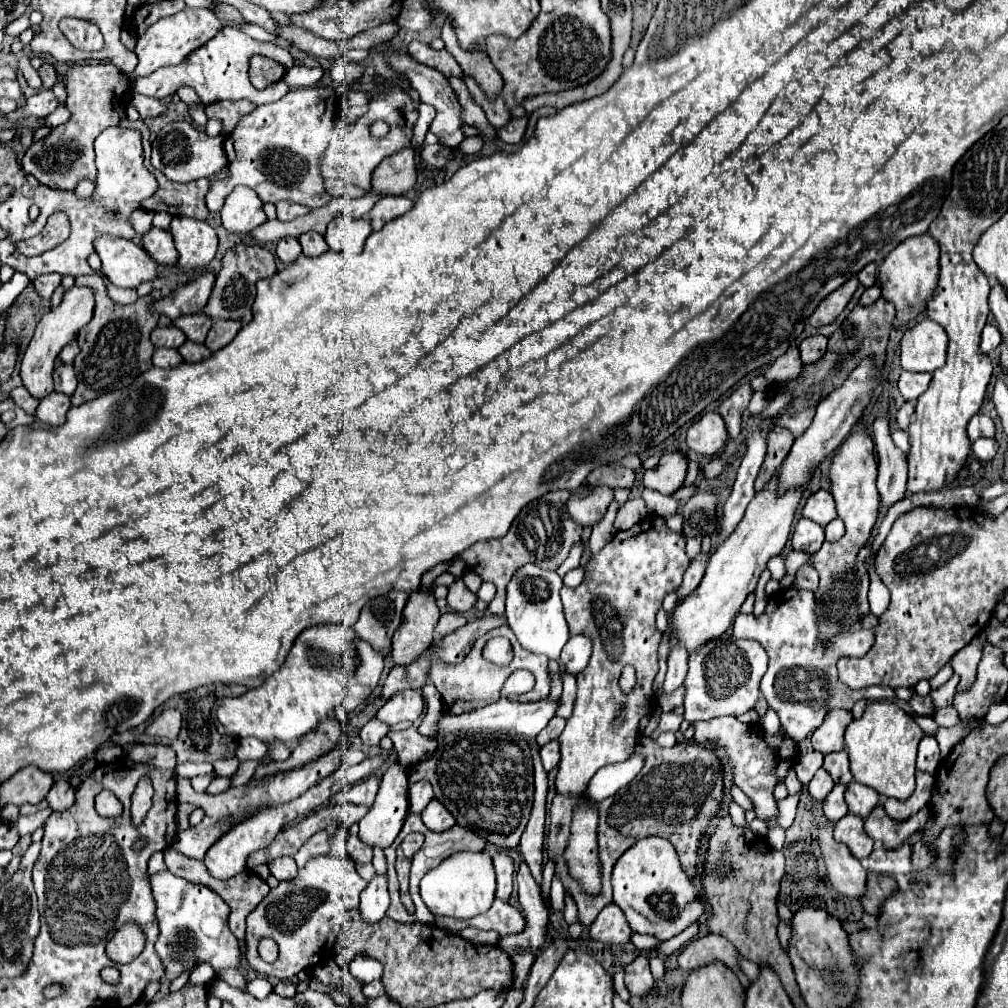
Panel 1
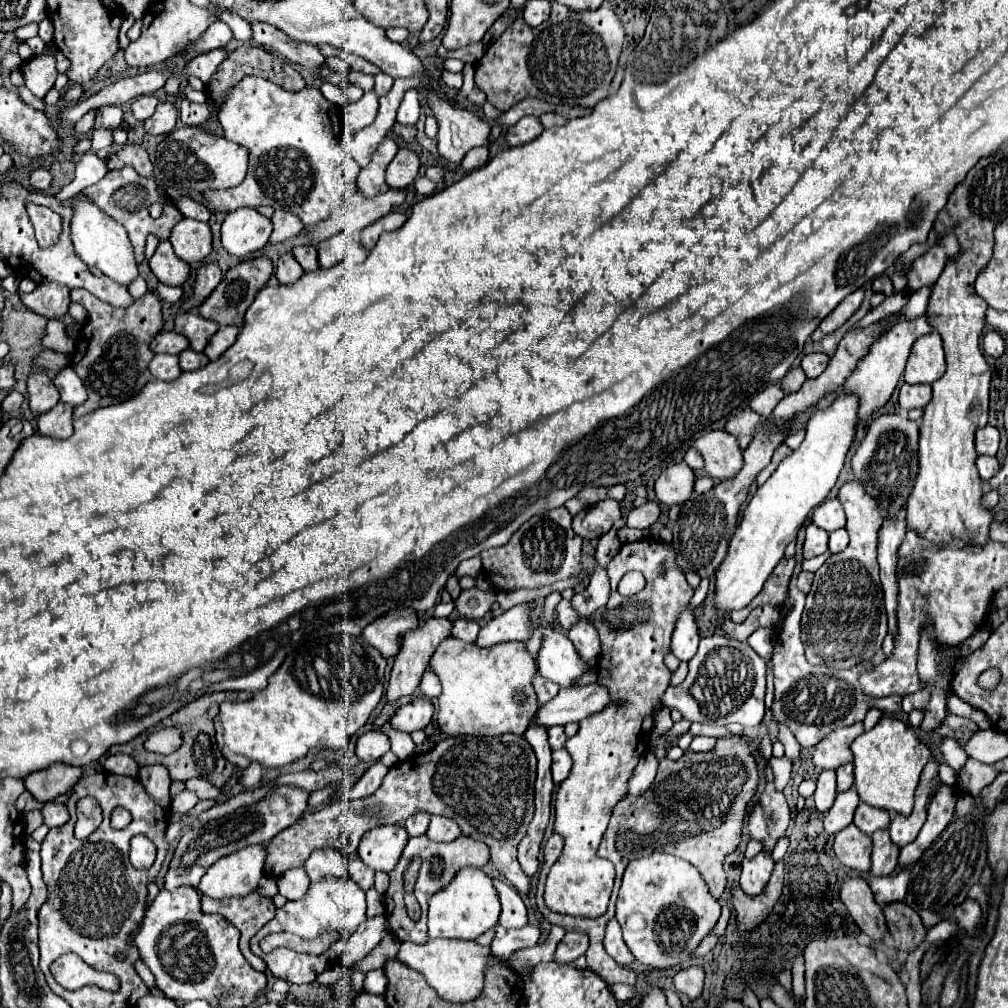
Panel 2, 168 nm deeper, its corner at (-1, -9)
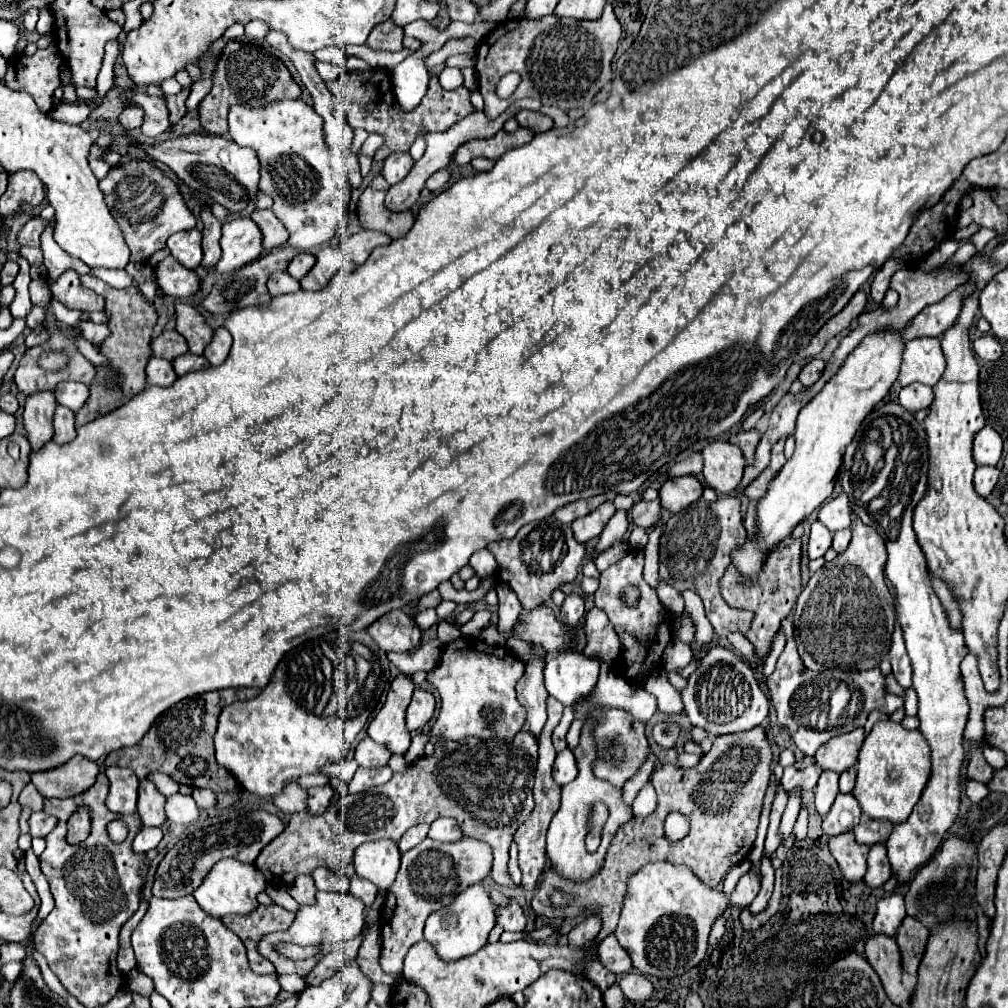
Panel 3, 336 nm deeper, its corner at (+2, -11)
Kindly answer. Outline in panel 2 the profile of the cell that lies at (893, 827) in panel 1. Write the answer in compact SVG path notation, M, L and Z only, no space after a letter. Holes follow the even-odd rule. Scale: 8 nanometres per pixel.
M877 830L873 836L873 866L871 872L877 876L887 876L895 872L897 858L899 858L899 846L895 846L889 838L889 830Z

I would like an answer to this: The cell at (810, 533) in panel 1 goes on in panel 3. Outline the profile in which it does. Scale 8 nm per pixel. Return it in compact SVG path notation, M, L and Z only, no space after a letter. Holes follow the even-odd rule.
M818 520L812 524L812 530L810 530L810 542L808 542L808 556L810 560L814 558L820 558L826 554L826 550L832 546L832 532L820 524Z

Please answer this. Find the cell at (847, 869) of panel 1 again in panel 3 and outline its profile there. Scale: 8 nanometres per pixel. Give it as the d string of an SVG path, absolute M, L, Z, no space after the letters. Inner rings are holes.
M874 936L866 942L866 960L876 970L888 998L896 1006L910 1004L912 992L902 986L902 956L894 938Z

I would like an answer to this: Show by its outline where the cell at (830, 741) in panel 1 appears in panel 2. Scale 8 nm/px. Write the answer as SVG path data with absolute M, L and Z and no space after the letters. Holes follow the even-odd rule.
M863 722L833 730L827 738L823 738L815 746L815 752L813 752L815 768L817 770L835 770L845 762L853 762L853 754L849 750L849 746L861 732L863 732Z

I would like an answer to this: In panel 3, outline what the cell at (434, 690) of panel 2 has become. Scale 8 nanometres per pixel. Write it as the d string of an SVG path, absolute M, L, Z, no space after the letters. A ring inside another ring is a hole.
M430 640L421 644L412 652L396 653L390 652L388 660L398 666L404 674L414 674L418 670L432 670L442 656L442 642L440 640Z

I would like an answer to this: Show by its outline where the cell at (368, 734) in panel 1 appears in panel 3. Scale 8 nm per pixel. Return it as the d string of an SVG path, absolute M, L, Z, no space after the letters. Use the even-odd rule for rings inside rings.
M364 738L356 746L356 754L354 754L354 758L358 760L358 764L362 768L380 768L380 766L386 766L390 756L392 754L384 746L376 744L372 738Z

